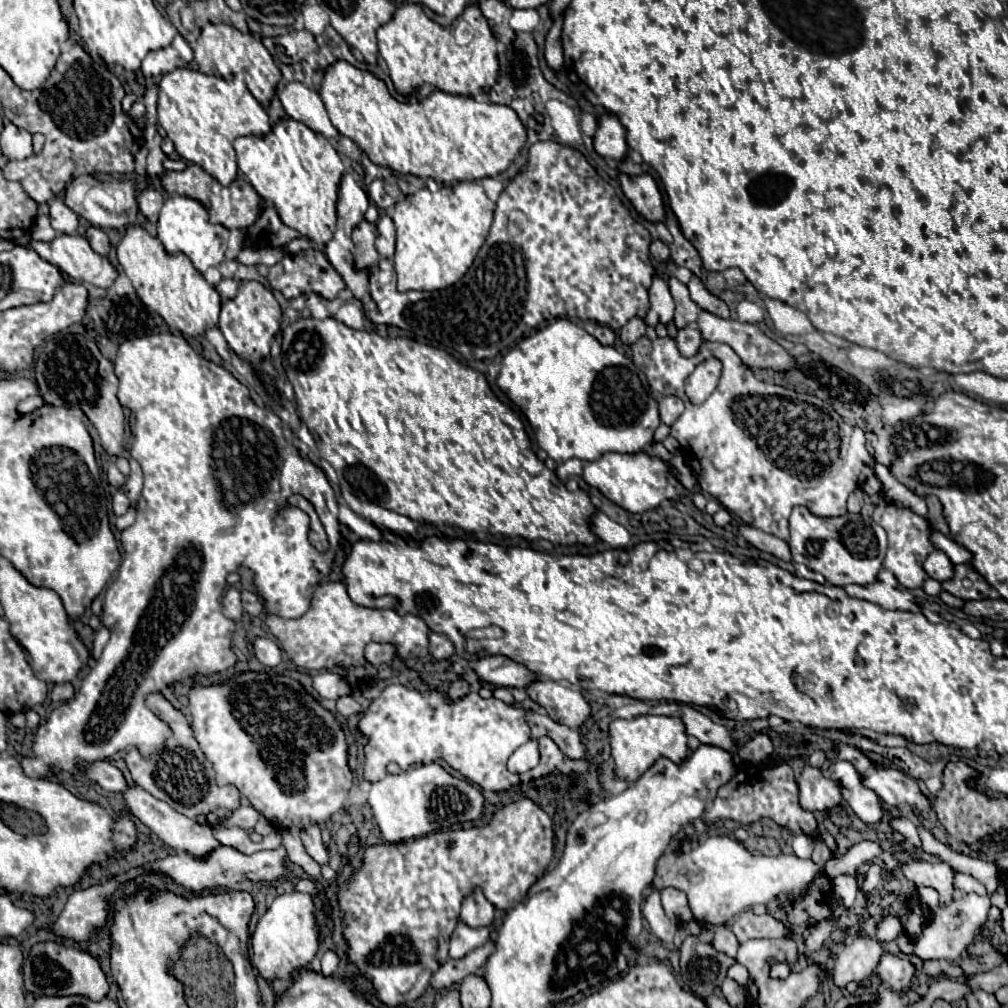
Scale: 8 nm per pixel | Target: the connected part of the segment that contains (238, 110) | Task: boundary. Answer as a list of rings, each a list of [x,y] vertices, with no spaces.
[[[178,68],[170,74],[166,74],[158,86],[158,122],[166,130],[168,138],[174,142],[176,152],[198,166],[202,166],[212,178],[216,178],[222,186],[228,186],[238,176],[238,164],[236,164],[236,152],[234,152],[234,140],[240,136],[258,136],[264,138],[272,130],[272,122],[266,114],[266,110],[258,104],[258,100],[250,94],[242,78],[220,78],[220,76],[208,76],[190,68]]]

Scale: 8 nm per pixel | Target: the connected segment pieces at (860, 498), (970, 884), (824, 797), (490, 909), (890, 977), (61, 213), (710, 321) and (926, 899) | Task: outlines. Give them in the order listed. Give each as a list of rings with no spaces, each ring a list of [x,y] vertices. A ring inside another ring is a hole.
[[[859,487],[848,498],[847,509],[850,513],[860,513],[865,503],[865,494]]]
[[[954,872],[954,890],[958,892],[976,892],[980,895],[986,895],[987,890],[970,874],[962,874],[962,872]]]
[[[804,766],[798,776],[798,798],[800,808],[808,812],[830,812],[844,804],[836,782],[826,780],[818,768]]]
[[[474,888],[472,894],[468,894],[462,902],[462,914],[460,918],[472,926],[472,928],[478,928],[478,926],[490,926],[492,920],[494,920],[494,904],[486,900],[484,892],[480,888]]]
[[[884,954],[876,968],[876,976],[888,982],[894,990],[906,990],[914,976],[914,964],[908,958]]]
[[[62,196],[50,204],[50,220],[52,228],[60,234],[74,234],[78,228],[78,216],[64,204]]]
[[[700,312],[698,318],[698,330],[702,332],[702,338],[708,342],[722,342],[728,344],[742,360],[744,366],[748,368],[762,368],[762,370],[776,370],[776,372],[790,372],[796,366],[796,360],[772,338],[768,338],[758,326],[748,324],[748,322],[738,322],[738,320],[722,320],[710,312]]]
[[[914,886],[914,890],[918,892],[924,908],[934,908],[938,904],[938,892],[934,888],[930,888],[930,886]]]

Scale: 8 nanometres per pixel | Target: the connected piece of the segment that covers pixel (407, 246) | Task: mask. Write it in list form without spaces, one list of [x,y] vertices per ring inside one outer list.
[[[458,182],[456,186],[442,186],[436,192],[422,188],[394,204],[390,216],[396,226],[394,266],[398,274],[398,290],[430,292],[458,282],[472,266],[488,236],[494,206],[496,204],[484,194],[478,182]]]

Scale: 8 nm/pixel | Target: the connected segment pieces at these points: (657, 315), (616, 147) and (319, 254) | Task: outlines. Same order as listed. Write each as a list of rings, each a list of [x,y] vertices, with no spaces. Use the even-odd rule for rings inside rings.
[[[656,276],[650,286],[650,312],[644,318],[644,322],[648,326],[656,324],[666,326],[668,322],[672,322],[672,316],[674,316],[674,300],[670,296],[668,284],[660,276]]]
[[[602,114],[598,120],[598,132],[594,136],[594,148],[600,156],[612,158],[616,162],[622,162],[624,156],[628,154],[628,144],[626,144],[626,134],[624,126],[612,118],[612,114]]]
[[[308,248],[298,254],[286,254],[278,264],[268,268],[266,278],[268,278],[268,284],[274,290],[282,292],[284,298],[288,298],[288,300],[298,298],[300,294],[318,294],[326,300],[334,300],[338,296],[338,292],[346,288],[342,276],[334,270],[334,266],[328,262],[324,252],[318,248]]]

